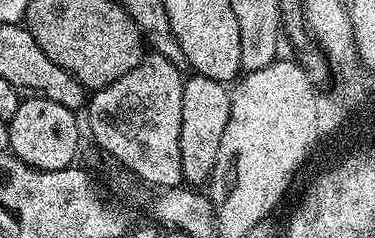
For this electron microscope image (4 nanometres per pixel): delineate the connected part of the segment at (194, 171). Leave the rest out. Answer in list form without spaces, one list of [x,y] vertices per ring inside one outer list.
[[[192,74],[185,79],[182,90],[182,134],[180,135],[185,185],[204,186],[211,180],[214,162],[218,158],[218,142],[222,142],[222,130],[226,130],[226,122],[230,118],[231,101],[229,89],[214,78]]]

